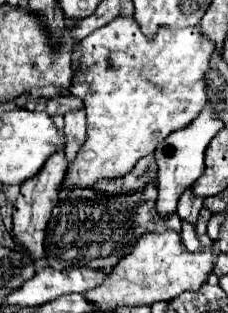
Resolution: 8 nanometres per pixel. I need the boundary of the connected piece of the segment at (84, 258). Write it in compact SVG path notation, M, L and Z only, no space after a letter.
M157 182L147 184L143 190L131 194L105 196L93 188L63 188L59 202L53 206L51 220L45 234L45 258L53 268L91 266L111 270L123 256L127 256L135 242L147 232L163 232L167 228L181 230L181 218L169 214L163 218L155 210Z

